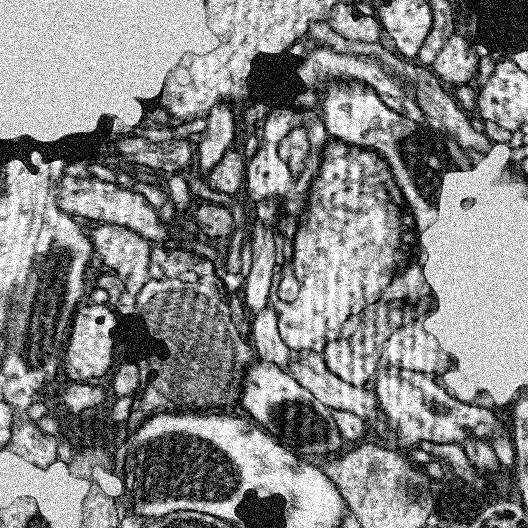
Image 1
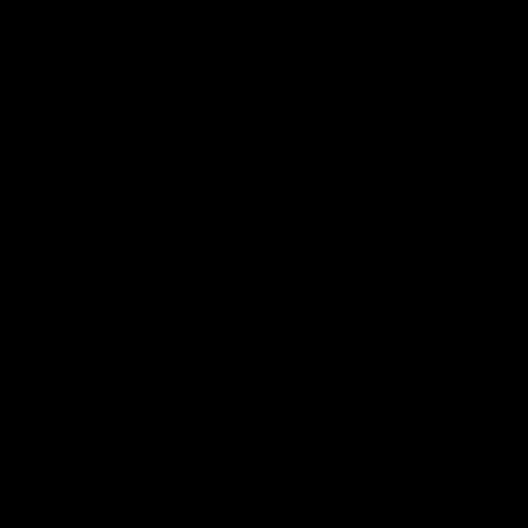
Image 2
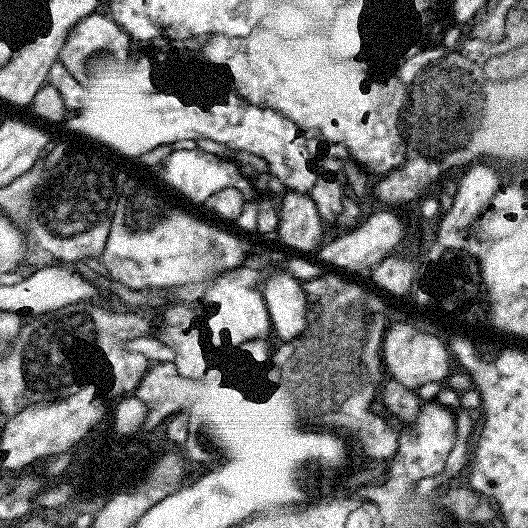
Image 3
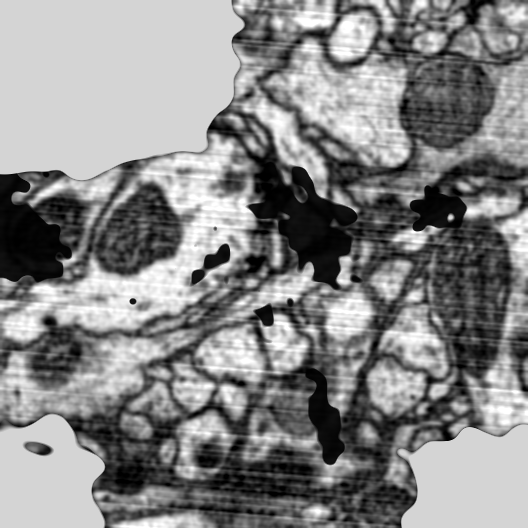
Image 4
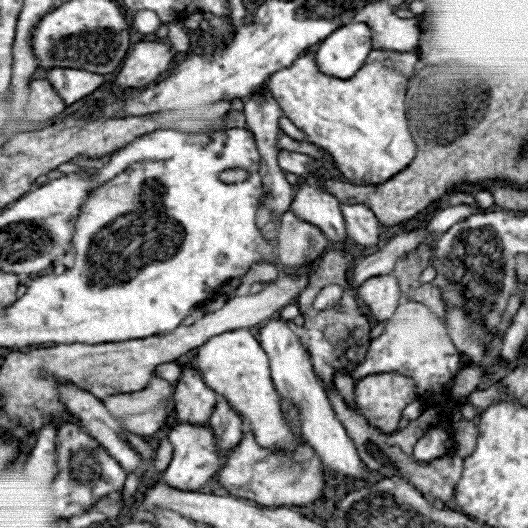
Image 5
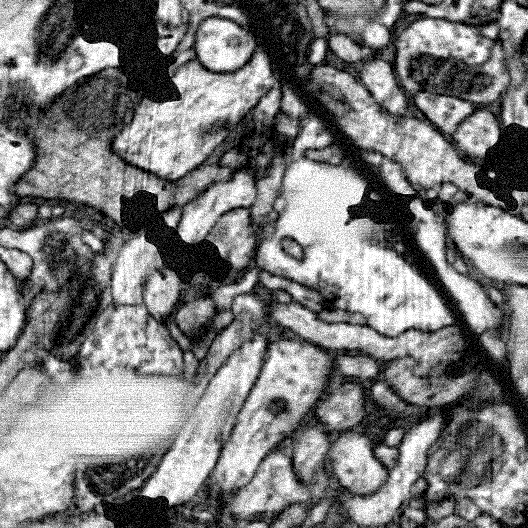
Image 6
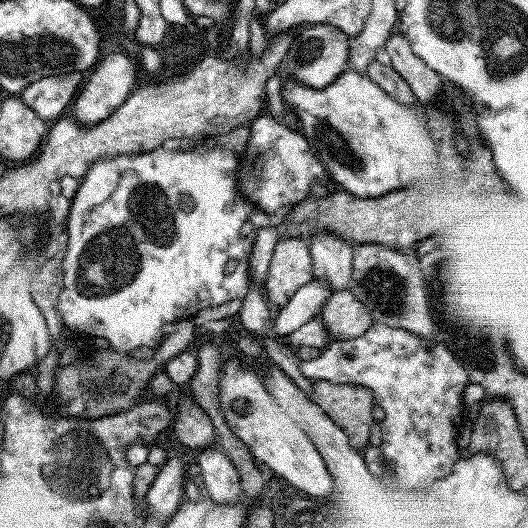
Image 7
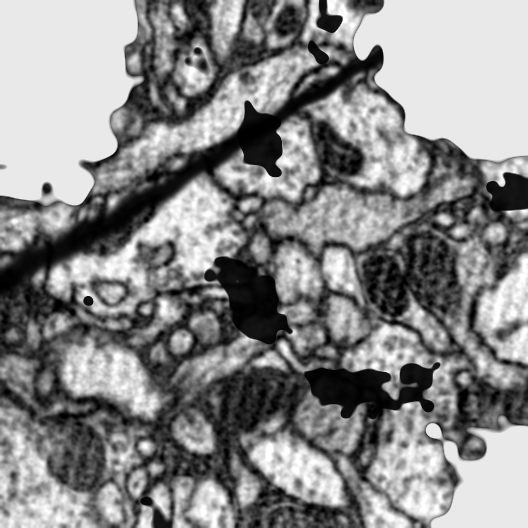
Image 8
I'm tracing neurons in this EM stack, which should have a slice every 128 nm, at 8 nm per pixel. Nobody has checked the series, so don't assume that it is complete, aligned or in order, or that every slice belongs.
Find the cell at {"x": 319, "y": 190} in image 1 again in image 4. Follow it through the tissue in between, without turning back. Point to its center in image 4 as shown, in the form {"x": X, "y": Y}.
{"x": 234, "y": 352}

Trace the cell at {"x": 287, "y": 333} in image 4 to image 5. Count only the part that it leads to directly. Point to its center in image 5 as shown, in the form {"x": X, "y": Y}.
{"x": 293, "y": 375}

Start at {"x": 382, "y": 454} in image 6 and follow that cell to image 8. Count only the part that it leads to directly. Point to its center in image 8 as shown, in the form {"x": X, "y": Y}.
{"x": 138, "y": 484}

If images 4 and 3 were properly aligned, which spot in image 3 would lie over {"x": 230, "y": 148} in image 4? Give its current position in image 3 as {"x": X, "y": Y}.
{"x": 220, "y": 171}

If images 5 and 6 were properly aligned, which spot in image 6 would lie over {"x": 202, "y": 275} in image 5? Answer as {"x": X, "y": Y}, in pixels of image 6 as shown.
{"x": 339, "y": 271}

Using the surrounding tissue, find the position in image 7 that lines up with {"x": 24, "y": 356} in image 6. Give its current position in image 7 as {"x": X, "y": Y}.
{"x": 522, "y": 374}

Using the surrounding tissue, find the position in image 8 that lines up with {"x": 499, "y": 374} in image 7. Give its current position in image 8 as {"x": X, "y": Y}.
{"x": 494, "y": 360}

